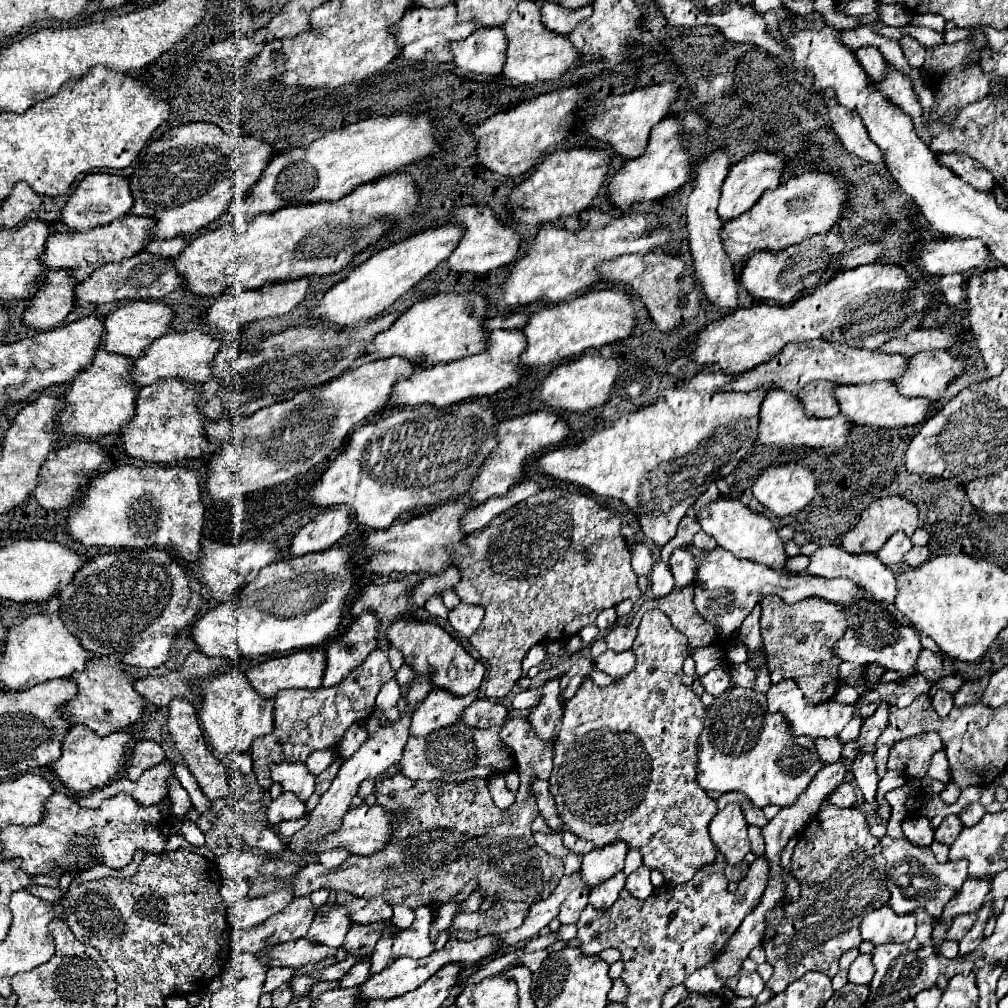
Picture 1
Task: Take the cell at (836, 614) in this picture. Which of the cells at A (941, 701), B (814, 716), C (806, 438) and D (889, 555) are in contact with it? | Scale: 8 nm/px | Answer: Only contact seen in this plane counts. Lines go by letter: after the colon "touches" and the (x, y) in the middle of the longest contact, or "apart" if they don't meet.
A: apart
B: touches (802, 692)
C: apart
D: apart

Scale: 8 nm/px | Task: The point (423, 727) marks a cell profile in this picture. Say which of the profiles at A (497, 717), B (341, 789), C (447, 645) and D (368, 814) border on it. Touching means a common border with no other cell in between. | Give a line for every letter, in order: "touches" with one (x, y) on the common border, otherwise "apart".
A: touches (467, 707)
B: touches (415, 710)
C: touches (453, 693)
D: apart

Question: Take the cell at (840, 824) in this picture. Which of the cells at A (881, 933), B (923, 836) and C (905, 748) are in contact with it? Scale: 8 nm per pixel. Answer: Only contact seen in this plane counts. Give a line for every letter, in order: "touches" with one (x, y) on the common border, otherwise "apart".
A: touches (866, 916)
B: apart
C: apart

